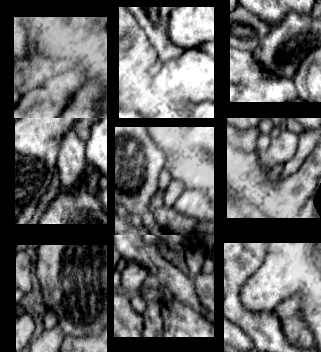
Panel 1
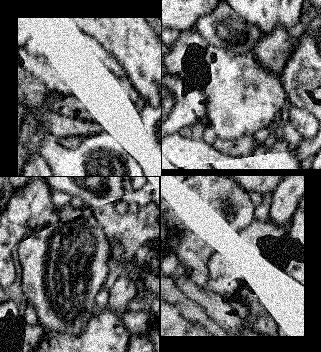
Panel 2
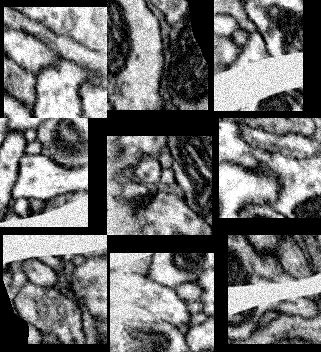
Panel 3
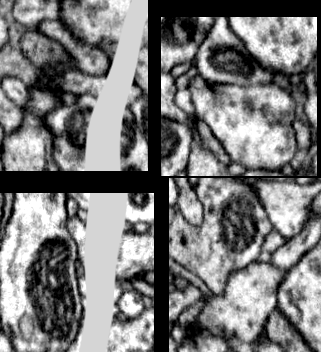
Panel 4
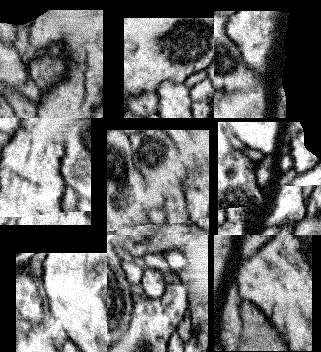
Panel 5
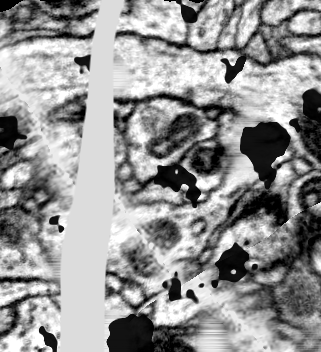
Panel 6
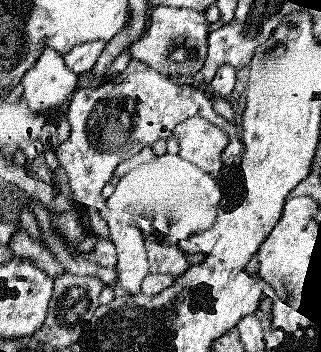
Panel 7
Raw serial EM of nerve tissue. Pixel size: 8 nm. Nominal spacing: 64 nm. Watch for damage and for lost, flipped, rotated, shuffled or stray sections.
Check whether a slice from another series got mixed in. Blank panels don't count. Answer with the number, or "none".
none

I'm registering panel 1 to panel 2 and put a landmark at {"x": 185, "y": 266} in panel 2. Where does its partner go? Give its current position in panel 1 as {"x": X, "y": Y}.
{"x": 206, "y": 271}

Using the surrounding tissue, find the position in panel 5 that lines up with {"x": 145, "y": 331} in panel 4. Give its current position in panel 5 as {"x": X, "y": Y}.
{"x": 168, "y": 309}

